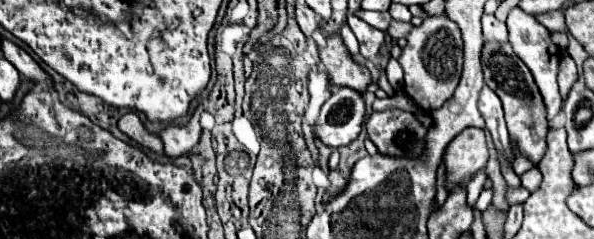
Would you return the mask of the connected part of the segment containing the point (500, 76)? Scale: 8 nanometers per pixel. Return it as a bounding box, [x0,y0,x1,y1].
[482,43,550,165]

